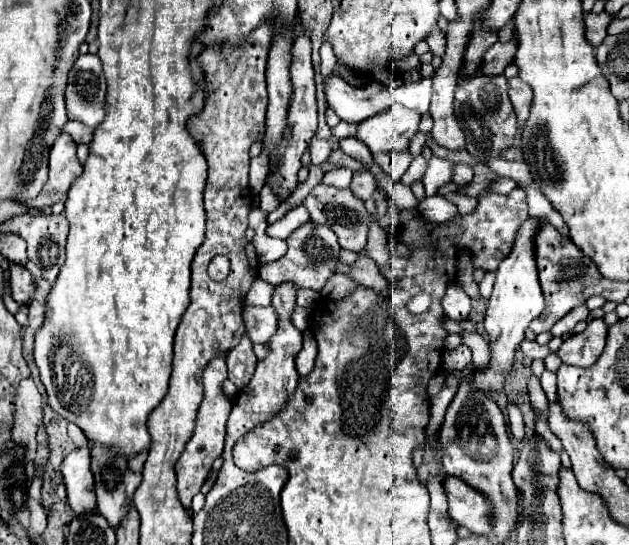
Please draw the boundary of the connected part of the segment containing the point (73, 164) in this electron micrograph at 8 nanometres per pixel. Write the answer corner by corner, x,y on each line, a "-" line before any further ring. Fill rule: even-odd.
61,133
55,139
49,151
49,179
35,199
25,201
25,207
43,209
65,199
69,187
83,171
83,165
77,163
75,147
77,143
67,133

